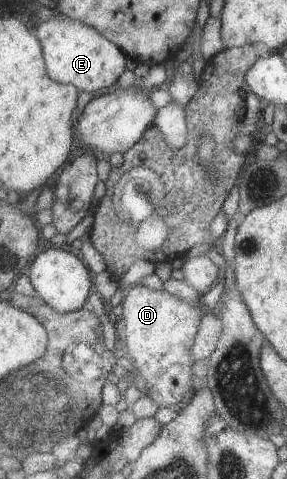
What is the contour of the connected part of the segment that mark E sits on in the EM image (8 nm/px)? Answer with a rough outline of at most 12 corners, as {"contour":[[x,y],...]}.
{"contour":[[80,21],[37,22],[48,76],[100,93],[130,60]]}

